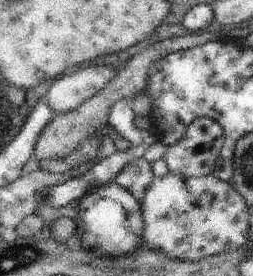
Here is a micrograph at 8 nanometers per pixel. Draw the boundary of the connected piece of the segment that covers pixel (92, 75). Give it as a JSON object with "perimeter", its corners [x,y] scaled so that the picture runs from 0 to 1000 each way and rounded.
{"perimeter":[[[344,228],[336,243],[312,243],[225,286],[194,315],[178,337],[186,380],[217,402],[217,417],[304,402],[336,366],[360,366],[375,344],[391,344],[455,272],[462,250],[360,243]]]}

